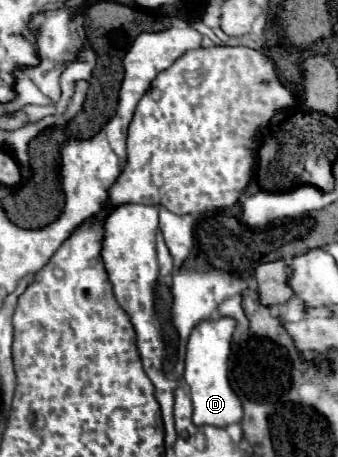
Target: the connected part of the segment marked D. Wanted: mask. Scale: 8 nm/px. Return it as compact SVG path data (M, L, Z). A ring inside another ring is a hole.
M218 317L216 321L214 319L204 319L198 323L198 327L192 329L192 335L188 339L188 353L186 353L186 383L190 387L190 399L192 399L192 423L194 425L214 425L214 427L228 427L230 423L240 423L242 419L242 403L238 399L238 395L234 393L234 389L230 387L230 379L228 379L228 359L230 359L230 353L232 353L232 341L234 341L234 331L236 331L236 321L232 317Z

